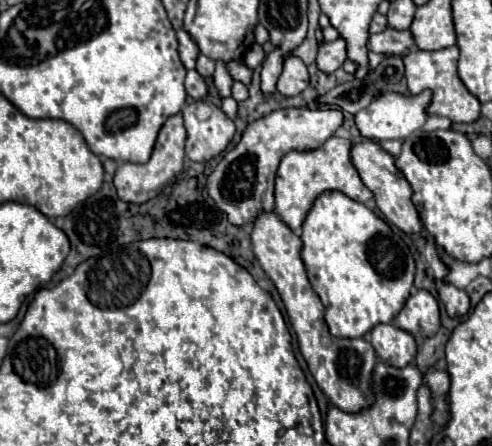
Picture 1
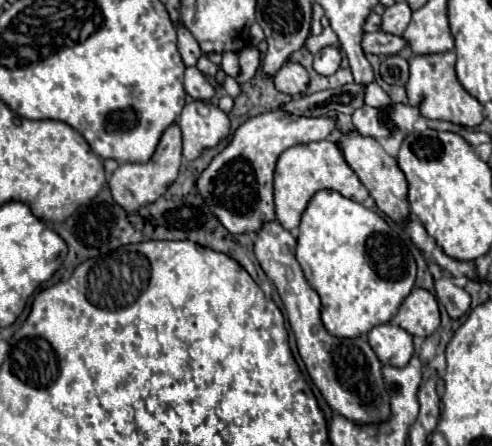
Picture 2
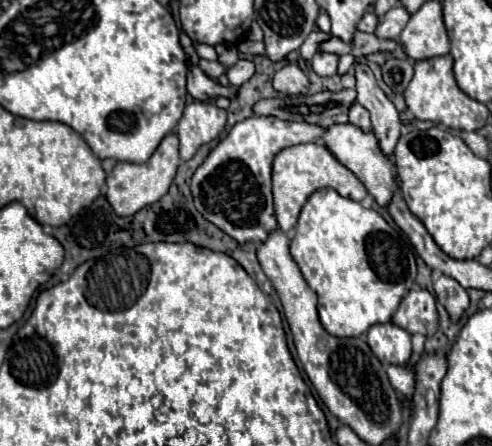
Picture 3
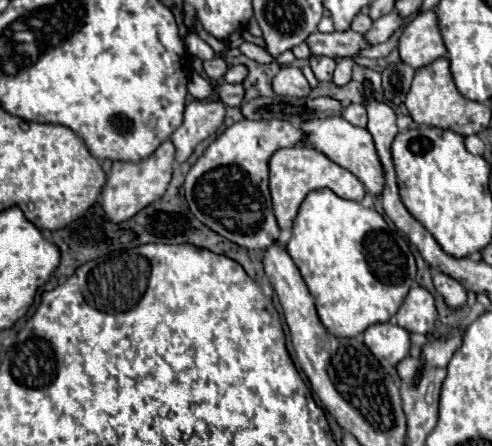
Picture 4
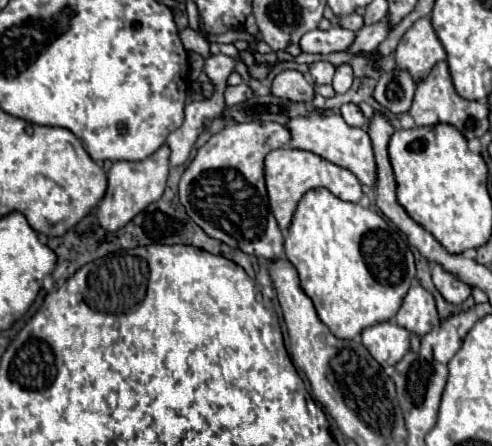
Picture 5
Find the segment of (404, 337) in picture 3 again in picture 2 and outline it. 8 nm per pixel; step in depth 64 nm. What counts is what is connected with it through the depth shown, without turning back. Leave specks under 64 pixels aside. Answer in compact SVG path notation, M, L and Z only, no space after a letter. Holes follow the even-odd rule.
M380 324L372 328L368 334L368 342L382 364L406 366L414 354L412 336L404 332L404 328L394 324Z

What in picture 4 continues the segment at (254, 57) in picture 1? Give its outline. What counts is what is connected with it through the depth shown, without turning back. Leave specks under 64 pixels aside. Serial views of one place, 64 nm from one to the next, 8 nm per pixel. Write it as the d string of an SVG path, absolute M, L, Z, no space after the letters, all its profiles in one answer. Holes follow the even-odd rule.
M238 64L238 66L230 66L228 68L228 72L224 74L224 80L228 84L240 84L246 76L248 76L248 68L242 66L242 64Z

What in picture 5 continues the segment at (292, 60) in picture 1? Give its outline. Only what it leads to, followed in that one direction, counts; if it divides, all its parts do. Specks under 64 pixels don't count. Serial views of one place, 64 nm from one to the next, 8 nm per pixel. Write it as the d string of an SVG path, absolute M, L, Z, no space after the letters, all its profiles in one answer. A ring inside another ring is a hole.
M282 70L272 82L272 94L296 102L312 102L314 88L298 70Z

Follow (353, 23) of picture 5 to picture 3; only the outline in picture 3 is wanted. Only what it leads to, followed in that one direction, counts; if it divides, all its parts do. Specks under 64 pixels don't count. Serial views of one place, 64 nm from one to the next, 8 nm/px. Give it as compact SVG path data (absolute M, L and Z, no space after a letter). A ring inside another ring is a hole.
M368 12L368 14L362 16L362 20L358 24L358 30L362 30L362 32L374 32L376 24L378 24L378 16L372 14L372 12Z

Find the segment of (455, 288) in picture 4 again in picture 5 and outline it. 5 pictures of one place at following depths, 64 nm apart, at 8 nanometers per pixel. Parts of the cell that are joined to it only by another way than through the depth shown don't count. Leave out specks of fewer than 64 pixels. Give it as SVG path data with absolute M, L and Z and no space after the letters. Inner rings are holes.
M438 264L432 266L432 280L434 280L436 290L450 304L462 304L470 296L470 288L466 284L460 284L456 276L452 276L450 272L444 272Z

